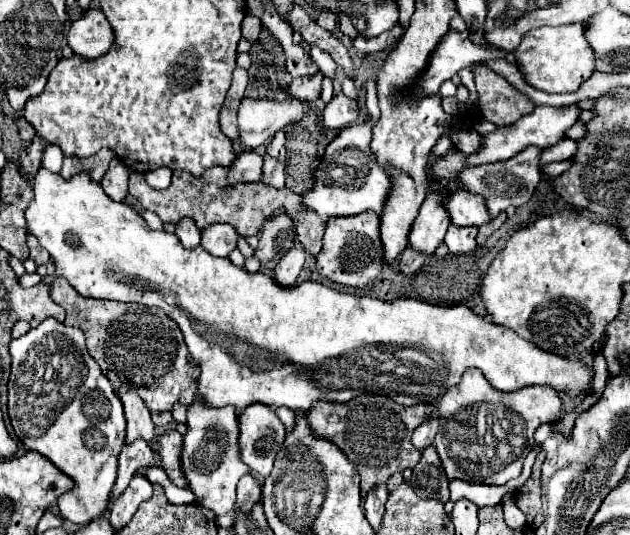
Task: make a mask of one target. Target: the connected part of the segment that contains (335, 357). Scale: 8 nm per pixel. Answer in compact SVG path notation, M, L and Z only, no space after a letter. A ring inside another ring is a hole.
M39 169L33 179L33 189L35 199L25 213L27 229L55 259L55 275L65 277L83 297L161 307L181 327L193 363L201 371L197 389L205 405L233 405L237 411L243 411L253 403L263 403L273 409L289 407L293 411L309 411L321 401L347 403L357 395L377 393L409 407L417 403L437 403L471 367L481 369L485 379L499 391L551 385L557 391L577 395L583 389L591 389L593 373L581 361L569 361L537 349L531 341L525 341L503 325L487 321L467 305L439 307L419 299L381 301L365 295L341 293L315 281L303 281L285 289L261 271L249 273L243 267L233 265L229 257L205 253L201 245L185 249L175 233L153 231L131 205L109 199L89 173L77 173L71 179L63 179L59 173ZM229 341L243 341L249 345L249 351L261 353L261 357L269 355L267 361L271 363L271 369L255 371L251 367L255 357L251 359L247 353L245 357L239 357L229 347Z

